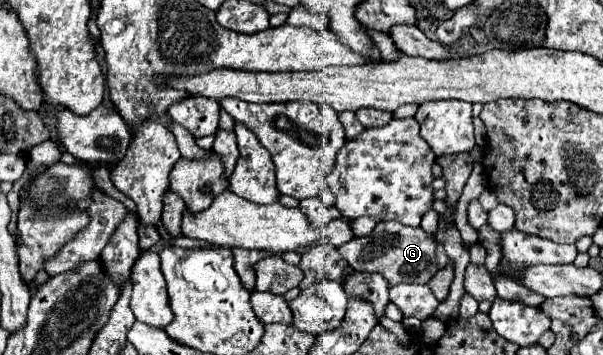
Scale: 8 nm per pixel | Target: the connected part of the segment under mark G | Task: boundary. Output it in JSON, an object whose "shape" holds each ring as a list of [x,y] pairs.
{"shape":[[[390,220],[380,222],[372,234],[362,238],[352,238],[350,242],[338,246],[340,256],[350,264],[354,270],[364,272],[380,272],[390,286],[394,284],[426,284],[438,272],[438,258],[436,258],[436,238],[428,236],[420,226],[402,226],[402,222]]]}

